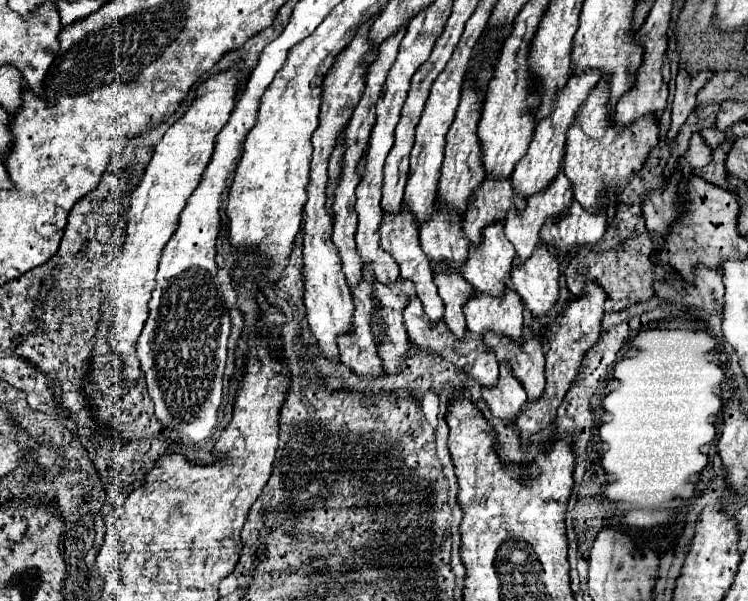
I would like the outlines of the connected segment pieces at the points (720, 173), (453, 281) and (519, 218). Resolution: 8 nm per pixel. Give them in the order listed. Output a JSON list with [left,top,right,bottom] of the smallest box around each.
[[693,141,731,191],[435,275,473,339],[505,171,573,265]]

